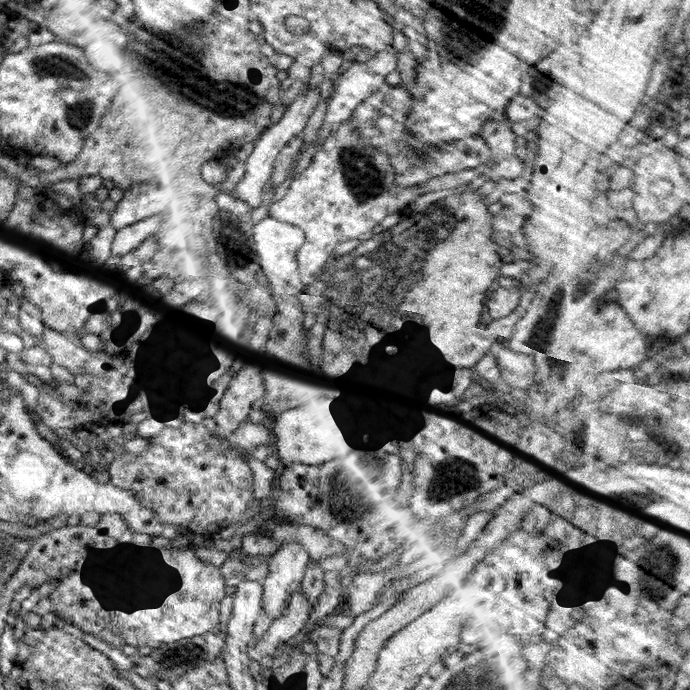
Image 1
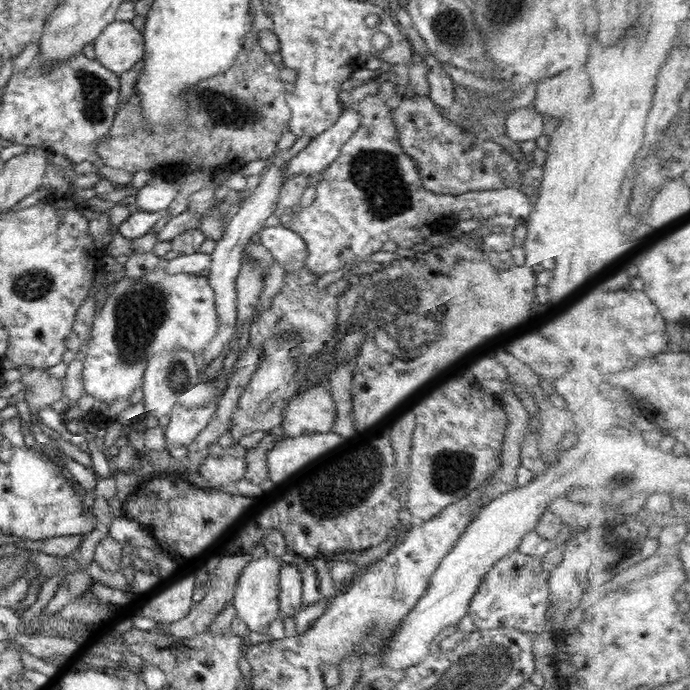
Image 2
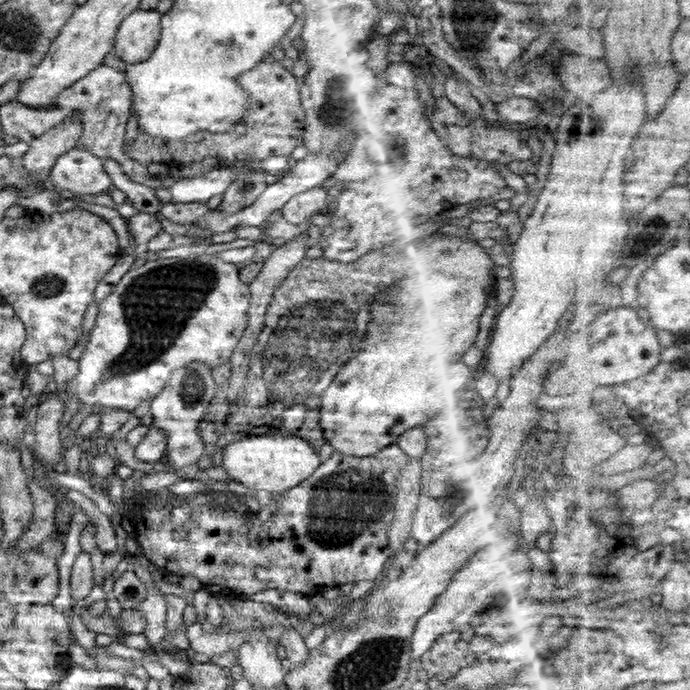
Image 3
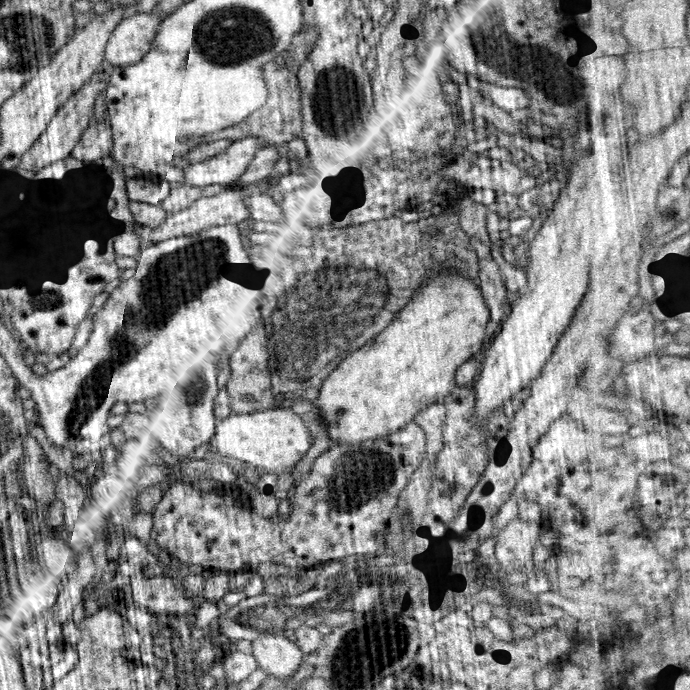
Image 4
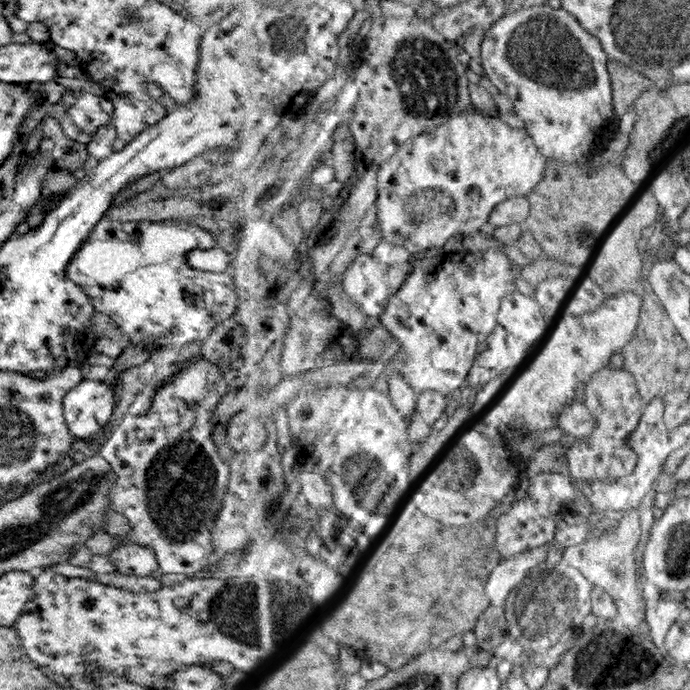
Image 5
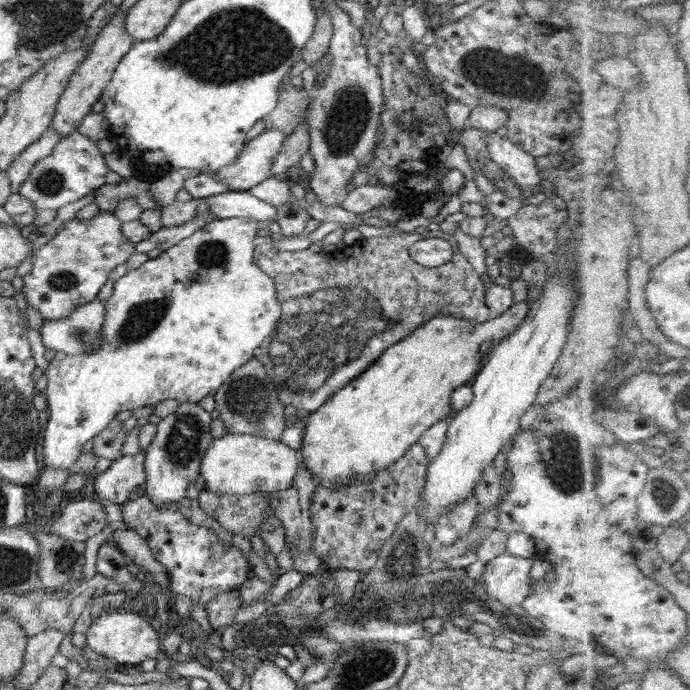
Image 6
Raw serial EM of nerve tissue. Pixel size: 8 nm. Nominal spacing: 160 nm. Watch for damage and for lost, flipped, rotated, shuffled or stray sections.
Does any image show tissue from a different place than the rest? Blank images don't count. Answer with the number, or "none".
5

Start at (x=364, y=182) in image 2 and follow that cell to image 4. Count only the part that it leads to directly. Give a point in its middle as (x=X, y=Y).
(x=422, y=169)

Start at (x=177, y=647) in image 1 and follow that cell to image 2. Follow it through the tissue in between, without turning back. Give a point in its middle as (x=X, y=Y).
(x=221, y=587)

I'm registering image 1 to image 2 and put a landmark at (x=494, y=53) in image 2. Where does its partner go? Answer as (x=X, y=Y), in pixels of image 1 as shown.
(x=485, y=38)

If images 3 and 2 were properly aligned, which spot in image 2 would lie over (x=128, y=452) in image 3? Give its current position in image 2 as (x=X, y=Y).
(x=150, y=452)

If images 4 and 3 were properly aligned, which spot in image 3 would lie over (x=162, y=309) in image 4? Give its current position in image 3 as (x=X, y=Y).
(x=167, y=322)

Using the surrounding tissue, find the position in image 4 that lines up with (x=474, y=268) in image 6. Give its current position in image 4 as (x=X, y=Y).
(x=482, y=249)

